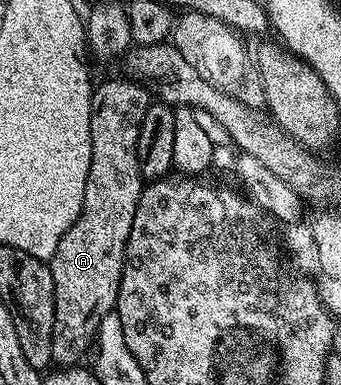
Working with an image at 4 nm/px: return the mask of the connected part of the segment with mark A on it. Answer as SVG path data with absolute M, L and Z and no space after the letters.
M112 79L95 88L90 121L92 161L84 208L50 260L56 298L52 363L64 369L79 364L80 358L93 350L100 322L113 314L124 272L124 250L134 225L140 192L146 186L140 173L138 139L150 98L143 82L128 79Z

